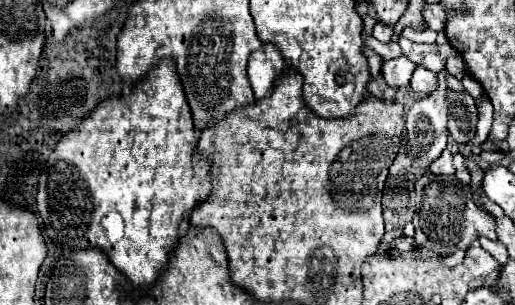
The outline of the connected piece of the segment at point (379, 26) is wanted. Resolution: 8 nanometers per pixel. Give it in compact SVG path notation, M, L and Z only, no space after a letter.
M378 22L373 28L372 35L379 41L383 43L388 43L391 41L393 35L393 26L388 26L387 24Z

